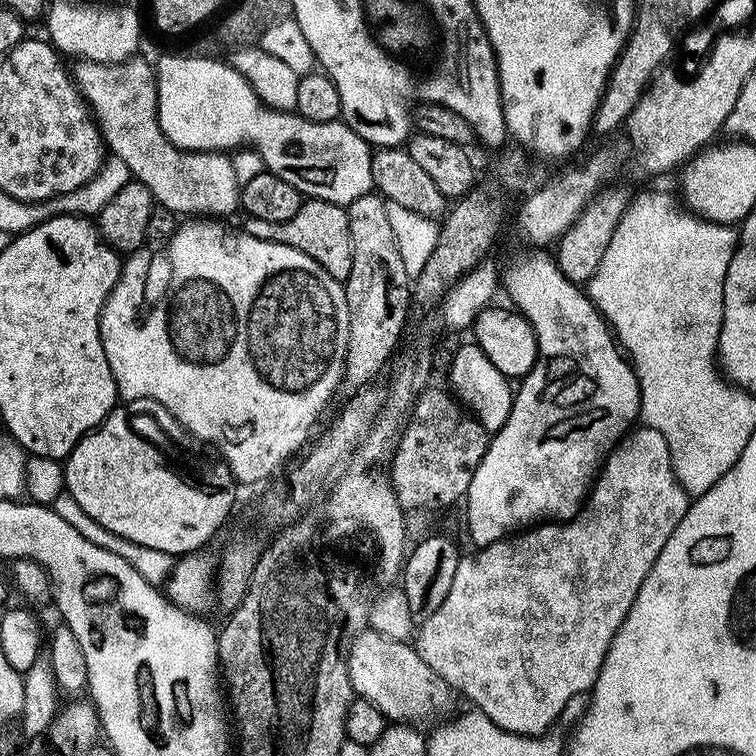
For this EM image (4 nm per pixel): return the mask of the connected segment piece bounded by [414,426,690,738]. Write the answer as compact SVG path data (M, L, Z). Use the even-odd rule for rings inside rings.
M643 426L629 431L624 439L608 453L590 489L590 495L584 502L584 507L573 520L541 524L531 530L505 536L504 539L493 544L477 547L472 550L476 552L470 553L469 556L468 553L461 555L458 570L454 574L454 586L450 586L450 594L446 594L446 602L442 602L438 610L430 614L430 618L422 621L415 633L416 652L422 658L422 662L430 666L430 670L434 670L442 677L449 688L459 695L461 692L472 703L469 705L475 711L486 714L486 718L490 718L494 726L519 736L543 737L547 733L544 731L563 714L564 707L575 696L580 696L583 692L585 695L598 678L600 667L610 650L610 642L614 634L618 634L618 628L622 626L626 614L630 614L630 606L634 606L634 598L638 598L638 590L642 582L646 582L646 574L650 574L658 554L662 554L662 546L666 546L666 538L674 534L674 526L682 522L689 503L690 497L678 482L672 469L672 459L666 446L666 438L662 438L658 430Z

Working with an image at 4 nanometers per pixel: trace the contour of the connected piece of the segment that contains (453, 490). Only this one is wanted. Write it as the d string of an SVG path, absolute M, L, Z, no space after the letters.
M433 386L425 387L424 391L416 398L416 403L413 404L410 413L410 419L405 423L403 432L400 433L396 442L396 451L390 457L392 463L392 473L390 479L392 482L392 489L398 498L400 505L404 507L409 513L412 512L428 512L431 508L448 508L455 500L463 501L468 494L468 487L474 478L474 470L478 470L478 462L482 462L482 458L488 449L488 441L490 434L487 432L479 422L473 418L447 391L443 392L440 388L432 388Z

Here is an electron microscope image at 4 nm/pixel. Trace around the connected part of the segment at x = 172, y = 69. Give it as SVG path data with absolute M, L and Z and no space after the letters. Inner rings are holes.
M195 54L184 56L164 56L155 65L156 80L157 80L157 118L160 121L161 129L168 136L169 140L173 142L176 147L184 148L186 151L194 152L214 152L217 150L231 150L230 148L240 148L236 150L244 150L249 144L249 149L255 150L262 158L265 169L282 178L284 182L296 187L300 193L305 197L313 200L325 200L326 202L334 202L335 204L343 204L345 206L352 204L354 198L358 198L362 194L373 191L374 183L372 180L372 160L374 157L373 145L366 143L358 133L353 132L344 122L333 122L330 124L319 124L318 122L310 122L303 120L295 111L280 111L278 109L270 108L260 100L255 90L251 88L251 83L239 73L238 70L232 67L231 63L225 62L220 58L213 58L207 60Z

